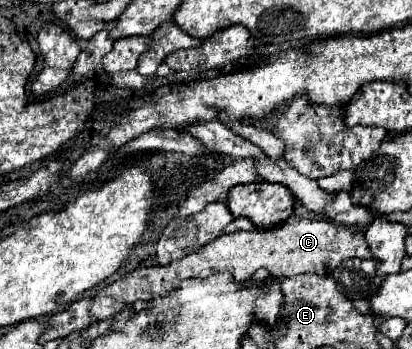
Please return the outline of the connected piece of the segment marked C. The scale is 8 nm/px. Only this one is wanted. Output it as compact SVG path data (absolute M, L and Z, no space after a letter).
M298 219L290 221L278 229L268 231L236 231L224 233L214 241L208 241L198 251L186 255L184 259L172 261L166 267L142 267L136 269L116 283L104 287L92 301L92 315L96 319L110 319L120 313L126 305L138 301L152 301L156 297L166 297L172 293L184 279L198 277L206 279L216 273L232 273L234 281L242 283L250 279L256 269L264 267L274 277L294 277L300 273L316 273L316 275L330 275L340 263L348 259L370 259L372 251L364 239L362 231L356 231L346 225L338 225L326 219Z

